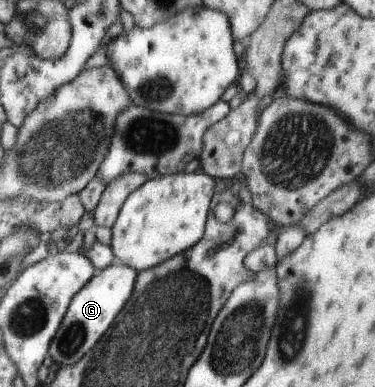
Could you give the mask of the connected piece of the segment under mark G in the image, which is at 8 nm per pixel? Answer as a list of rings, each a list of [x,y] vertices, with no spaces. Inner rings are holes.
[[[116,260],[109,267],[96,271],[92,281],[73,296],[55,337],[51,339],[49,355],[57,365],[75,365],[88,351],[97,347],[97,343],[115,324],[120,311],[132,297],[138,277],[139,273],[133,267],[127,267]]]

